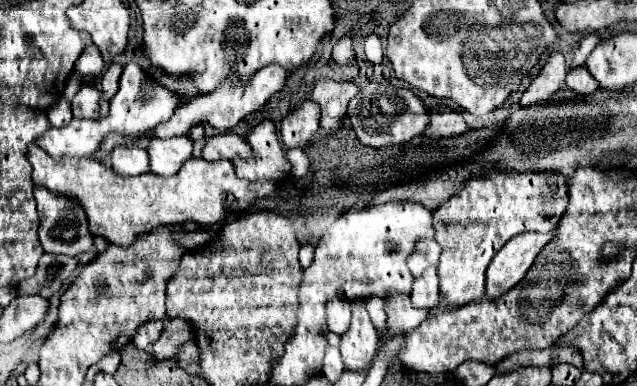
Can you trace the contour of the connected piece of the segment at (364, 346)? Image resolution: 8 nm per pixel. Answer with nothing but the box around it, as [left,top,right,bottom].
[340,298,378,370]

